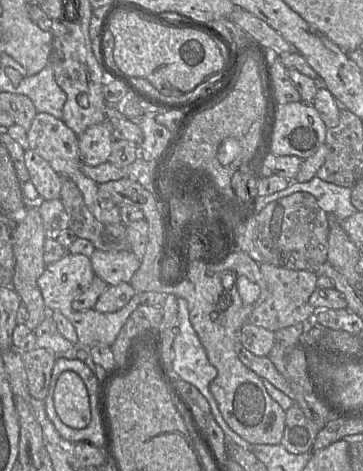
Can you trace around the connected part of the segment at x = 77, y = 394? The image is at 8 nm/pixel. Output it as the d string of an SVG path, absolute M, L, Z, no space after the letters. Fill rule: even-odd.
M64 371L54 390L54 407L61 423L70 429L82 430L92 419L86 385L75 372Z

